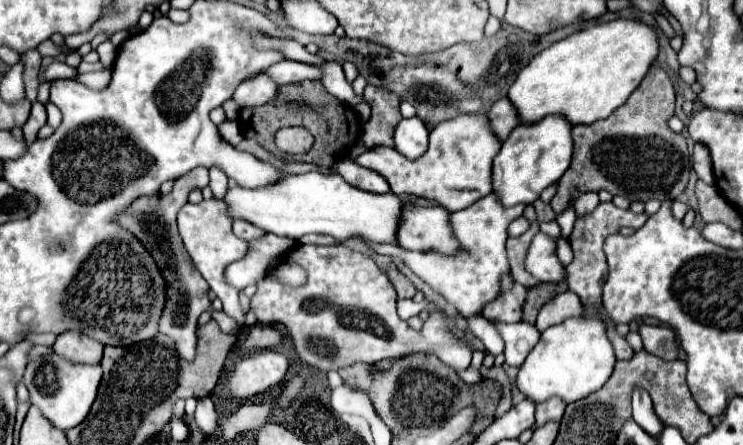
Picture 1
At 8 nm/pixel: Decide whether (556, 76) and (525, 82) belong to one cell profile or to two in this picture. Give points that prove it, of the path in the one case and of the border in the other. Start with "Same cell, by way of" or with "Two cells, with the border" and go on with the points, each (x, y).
Same cell, by way of (540, 78)

